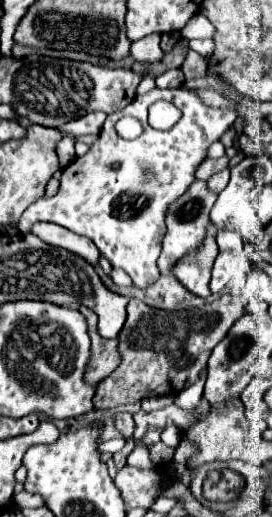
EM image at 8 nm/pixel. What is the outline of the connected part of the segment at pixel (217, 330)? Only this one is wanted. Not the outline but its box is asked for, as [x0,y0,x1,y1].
[94,294,244,410]

